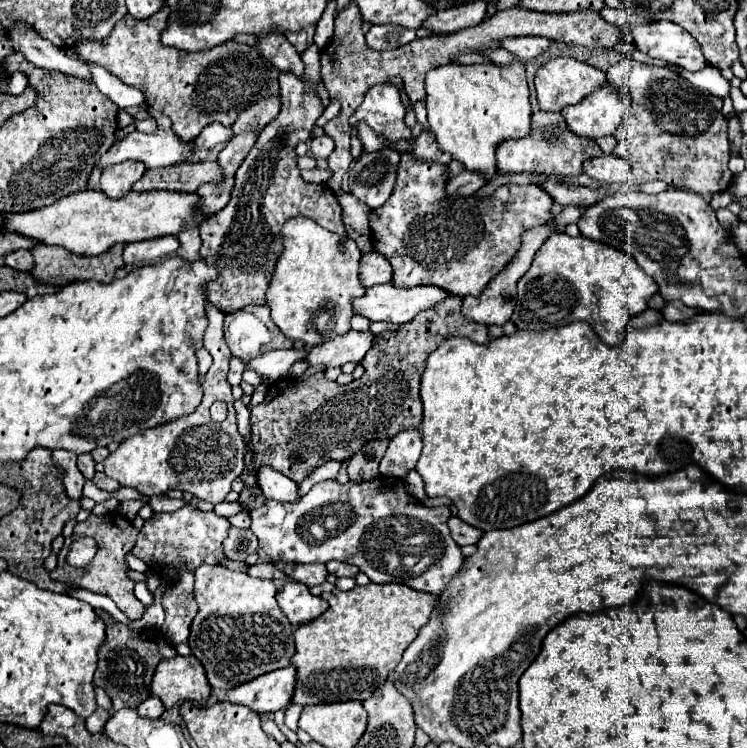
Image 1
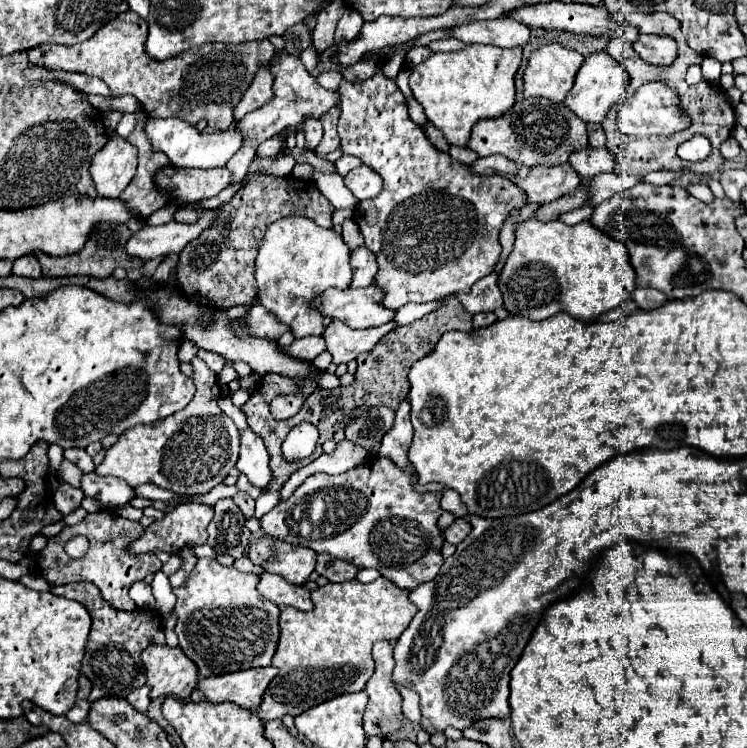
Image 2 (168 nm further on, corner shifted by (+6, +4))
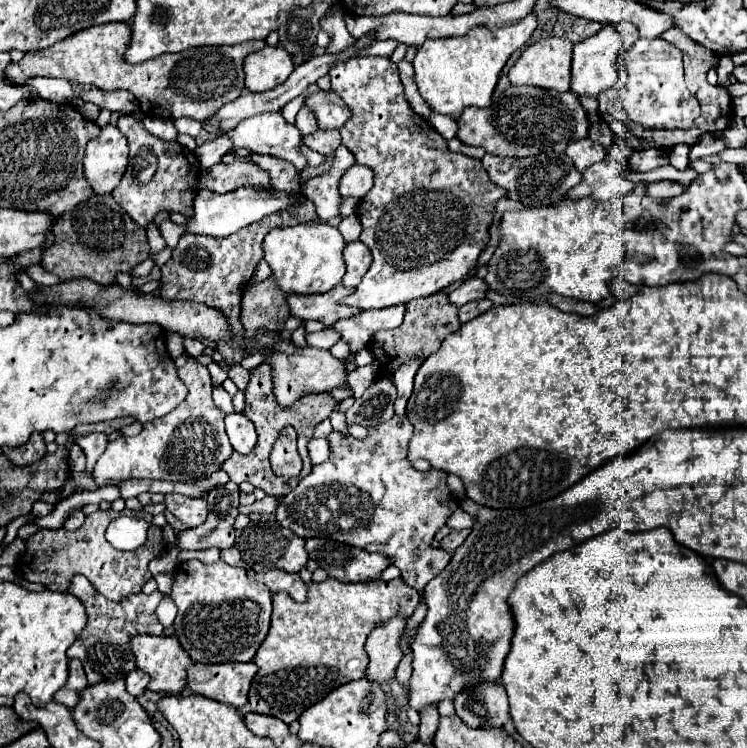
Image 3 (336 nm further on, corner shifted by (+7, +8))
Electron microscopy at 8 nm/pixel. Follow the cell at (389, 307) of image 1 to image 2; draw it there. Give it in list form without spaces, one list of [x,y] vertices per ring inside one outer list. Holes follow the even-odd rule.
[[[372,284],[368,288],[346,288],[346,290],[326,290],[320,302],[314,302],[324,316],[338,318],[350,328],[372,328],[384,322],[394,320],[396,310],[386,308],[384,302],[386,292]]]

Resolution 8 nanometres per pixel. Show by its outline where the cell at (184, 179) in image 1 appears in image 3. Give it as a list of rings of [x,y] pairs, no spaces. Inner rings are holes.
[[[235,160],[233,164],[215,164],[211,174],[201,174],[199,186],[209,186],[217,194],[233,192],[241,186],[269,186],[269,172],[261,170],[249,160]]]

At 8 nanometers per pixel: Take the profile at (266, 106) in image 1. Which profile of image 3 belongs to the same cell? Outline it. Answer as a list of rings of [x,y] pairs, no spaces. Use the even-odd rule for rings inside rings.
[[[267,44],[263,50],[249,54],[249,58],[245,58],[243,68],[245,88],[249,92],[265,92],[285,82],[293,72],[295,64],[293,56],[289,56],[281,44],[277,46]]]

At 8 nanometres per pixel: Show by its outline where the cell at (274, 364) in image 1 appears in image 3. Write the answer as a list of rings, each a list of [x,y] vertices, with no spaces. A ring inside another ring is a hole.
[[[323,328],[321,332],[307,334],[307,344],[309,344],[309,346],[315,346],[315,348],[329,350],[339,338],[341,338],[341,334],[339,334],[337,330],[333,330],[333,328]]]

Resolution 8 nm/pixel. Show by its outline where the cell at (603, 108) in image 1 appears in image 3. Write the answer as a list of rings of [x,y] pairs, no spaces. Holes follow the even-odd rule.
[[[605,24],[597,34],[585,38],[573,46],[573,66],[571,66],[571,90],[579,96],[597,96],[599,92],[617,84],[621,54],[621,34],[615,24]]]

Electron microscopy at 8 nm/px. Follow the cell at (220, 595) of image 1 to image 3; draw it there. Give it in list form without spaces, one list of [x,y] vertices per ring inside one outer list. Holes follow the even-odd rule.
[[[199,560],[183,562],[175,568],[175,584],[171,590],[171,600],[177,604],[179,612],[173,622],[175,636],[187,650],[193,662],[251,662],[253,654],[265,640],[271,622],[271,592],[257,580],[251,580],[245,568],[233,568],[221,560],[215,564],[203,564]]]

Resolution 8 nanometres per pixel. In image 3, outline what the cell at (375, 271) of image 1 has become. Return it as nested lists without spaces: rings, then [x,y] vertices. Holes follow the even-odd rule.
[[[355,240],[345,246],[343,258],[347,266],[347,272],[343,276],[343,286],[355,288],[357,282],[361,282],[361,278],[365,276],[365,270],[369,270],[369,262],[373,260],[373,256],[369,254],[369,248],[361,240]]]

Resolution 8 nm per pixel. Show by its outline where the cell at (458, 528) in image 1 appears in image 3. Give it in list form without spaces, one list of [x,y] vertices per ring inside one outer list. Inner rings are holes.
[[[451,530],[449,536],[445,536],[445,538],[441,540],[439,548],[447,550],[447,552],[453,552],[453,550],[457,550],[457,548],[465,542],[467,534],[469,534],[469,530]]]

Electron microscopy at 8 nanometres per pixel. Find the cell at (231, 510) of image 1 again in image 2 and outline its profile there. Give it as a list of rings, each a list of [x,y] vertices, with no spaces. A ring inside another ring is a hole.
[[[238,492],[236,496],[232,496],[232,500],[246,518],[254,516],[254,498],[248,492]]]

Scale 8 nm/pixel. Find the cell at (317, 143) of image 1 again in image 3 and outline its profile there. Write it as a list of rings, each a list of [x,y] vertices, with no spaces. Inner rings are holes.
[[[303,106],[297,114],[297,120],[295,120],[295,126],[303,132],[303,134],[313,134],[317,130],[317,122],[315,122],[315,114],[311,108]]]

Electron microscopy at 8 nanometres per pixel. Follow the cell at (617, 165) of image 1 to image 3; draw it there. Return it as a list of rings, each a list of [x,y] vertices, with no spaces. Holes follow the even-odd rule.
[[[581,138],[581,140],[571,142],[571,144],[567,146],[565,154],[573,160],[575,168],[577,168],[579,172],[583,172],[585,168],[593,166],[595,162],[601,162],[601,160],[605,158],[607,150],[605,150],[601,144],[593,142],[591,138]]]

